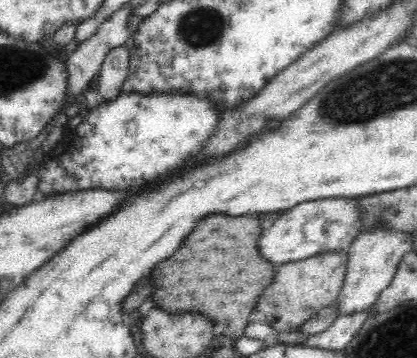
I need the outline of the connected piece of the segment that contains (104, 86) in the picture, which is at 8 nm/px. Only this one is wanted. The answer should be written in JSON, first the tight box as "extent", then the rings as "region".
{"extent":[97,45,129,103],"region":[[[125,45],[118,46],[105,55],[98,73],[97,93],[102,97],[102,103],[116,99],[120,94],[129,72],[129,57],[129,49]]]}

